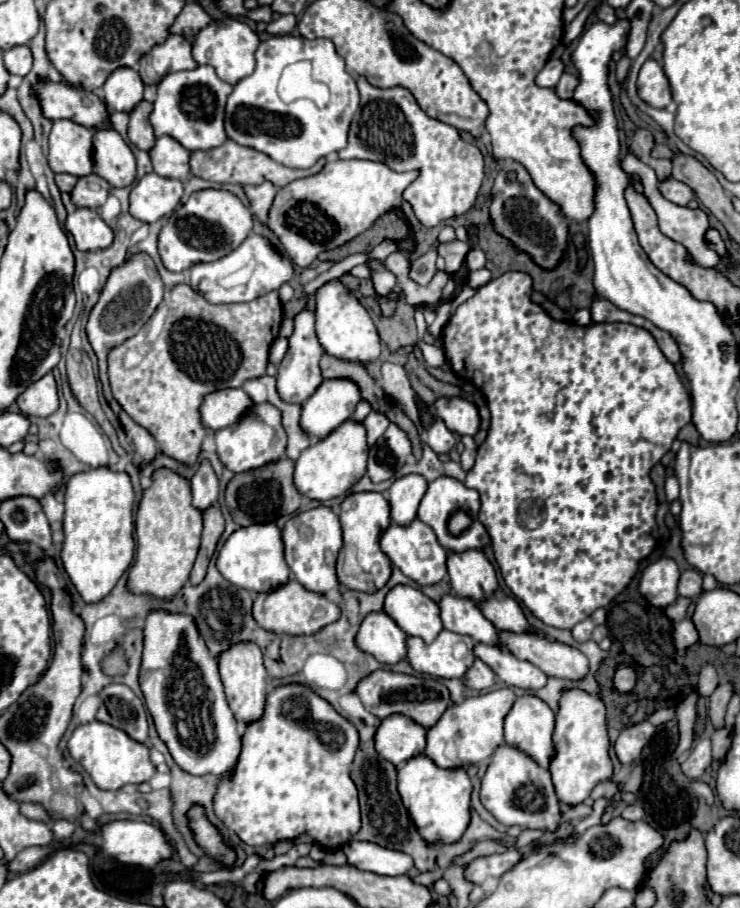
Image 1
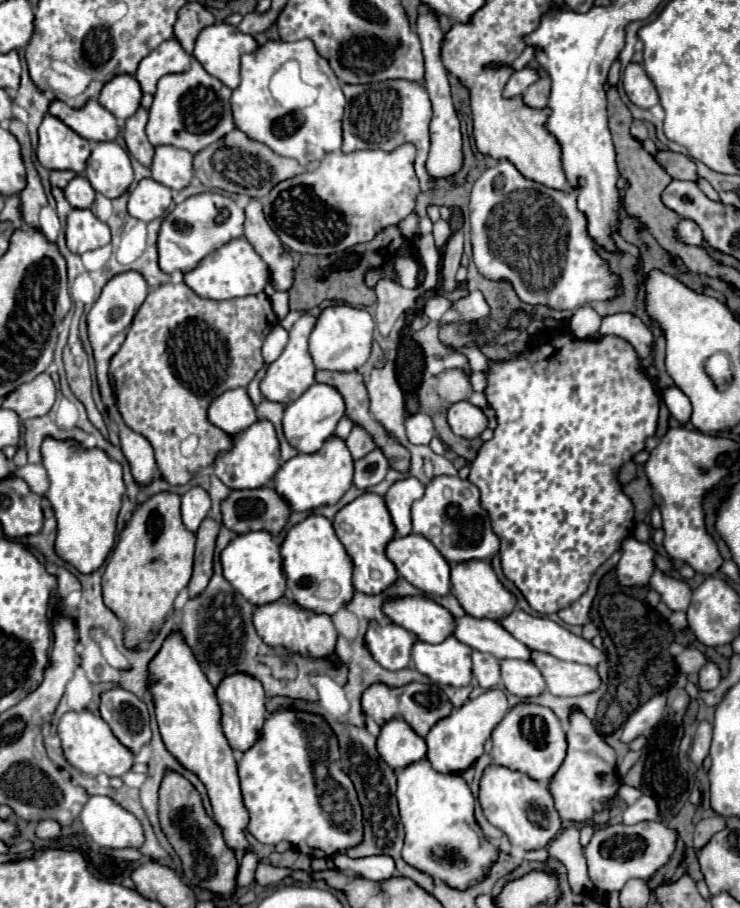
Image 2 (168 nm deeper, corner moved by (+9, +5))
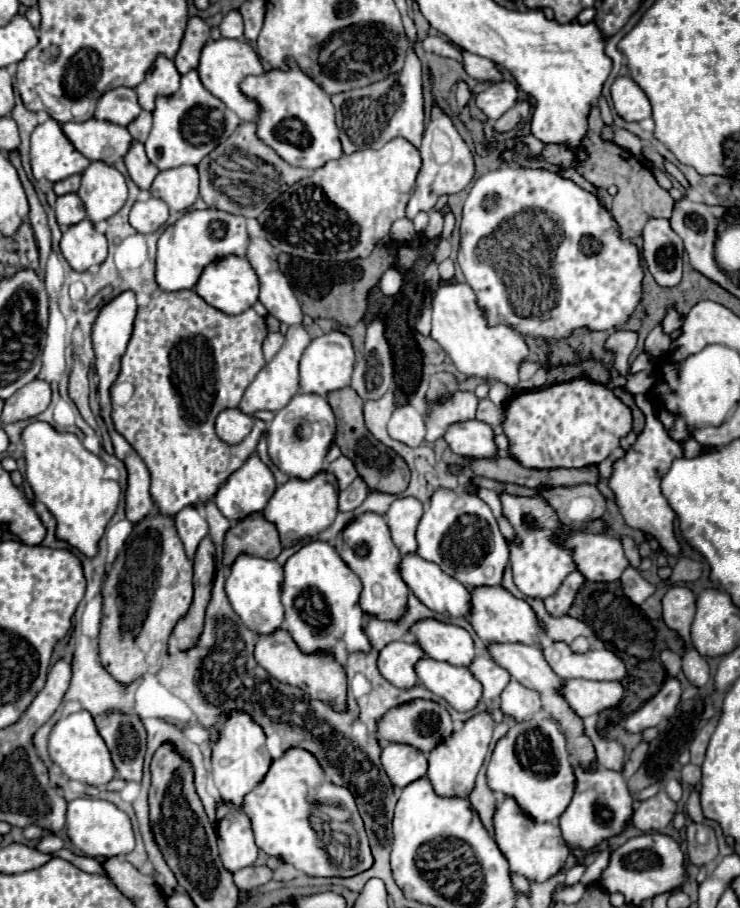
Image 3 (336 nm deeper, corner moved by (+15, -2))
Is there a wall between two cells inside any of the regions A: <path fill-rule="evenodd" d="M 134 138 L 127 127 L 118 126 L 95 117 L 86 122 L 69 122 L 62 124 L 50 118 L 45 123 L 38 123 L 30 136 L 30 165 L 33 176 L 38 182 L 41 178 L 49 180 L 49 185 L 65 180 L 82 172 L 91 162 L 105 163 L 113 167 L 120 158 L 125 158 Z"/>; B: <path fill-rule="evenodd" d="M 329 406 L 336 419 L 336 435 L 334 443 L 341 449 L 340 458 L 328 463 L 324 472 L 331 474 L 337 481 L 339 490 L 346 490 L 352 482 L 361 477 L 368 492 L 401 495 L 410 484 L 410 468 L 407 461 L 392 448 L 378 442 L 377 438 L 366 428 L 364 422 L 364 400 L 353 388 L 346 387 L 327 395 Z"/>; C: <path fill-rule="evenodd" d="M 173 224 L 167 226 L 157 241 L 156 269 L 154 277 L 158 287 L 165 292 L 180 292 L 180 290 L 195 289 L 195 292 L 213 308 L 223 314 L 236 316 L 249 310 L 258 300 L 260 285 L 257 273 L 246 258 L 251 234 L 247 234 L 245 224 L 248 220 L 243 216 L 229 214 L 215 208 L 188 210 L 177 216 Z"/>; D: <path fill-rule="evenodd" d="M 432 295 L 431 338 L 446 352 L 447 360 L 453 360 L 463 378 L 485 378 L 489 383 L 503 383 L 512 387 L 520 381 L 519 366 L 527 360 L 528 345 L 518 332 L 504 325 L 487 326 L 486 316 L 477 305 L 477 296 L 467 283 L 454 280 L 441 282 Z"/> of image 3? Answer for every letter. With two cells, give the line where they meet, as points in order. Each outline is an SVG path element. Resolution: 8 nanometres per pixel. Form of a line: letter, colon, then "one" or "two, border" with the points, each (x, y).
A: two, border (62, 125), (61, 129), (64, 135), (90, 162)
B: two, border (342, 455), (345, 455), (352, 462), (358, 476)
C: two, border (245, 257), (231, 254), (215, 259), (202, 271), (194, 288)
D: one

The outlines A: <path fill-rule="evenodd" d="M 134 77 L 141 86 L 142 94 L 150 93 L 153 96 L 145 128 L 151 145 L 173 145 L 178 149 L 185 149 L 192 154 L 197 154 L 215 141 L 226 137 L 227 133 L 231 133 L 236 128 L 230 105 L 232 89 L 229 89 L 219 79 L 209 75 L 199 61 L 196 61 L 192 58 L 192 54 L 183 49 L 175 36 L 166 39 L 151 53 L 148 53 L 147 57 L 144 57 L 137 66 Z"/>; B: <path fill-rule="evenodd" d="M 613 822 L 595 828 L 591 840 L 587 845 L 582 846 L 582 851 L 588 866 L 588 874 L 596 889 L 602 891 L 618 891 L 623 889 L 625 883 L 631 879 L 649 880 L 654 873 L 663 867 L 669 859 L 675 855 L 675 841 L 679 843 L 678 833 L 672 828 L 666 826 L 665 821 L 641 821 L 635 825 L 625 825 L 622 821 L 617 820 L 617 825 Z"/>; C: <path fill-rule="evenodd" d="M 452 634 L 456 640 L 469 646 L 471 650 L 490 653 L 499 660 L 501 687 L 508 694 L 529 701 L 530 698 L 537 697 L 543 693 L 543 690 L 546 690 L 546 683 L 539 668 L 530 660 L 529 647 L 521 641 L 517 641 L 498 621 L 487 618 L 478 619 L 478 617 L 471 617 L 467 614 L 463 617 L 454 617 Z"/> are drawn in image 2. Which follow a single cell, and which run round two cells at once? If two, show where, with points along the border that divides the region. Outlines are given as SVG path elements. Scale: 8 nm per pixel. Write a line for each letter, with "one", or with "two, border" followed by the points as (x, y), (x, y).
A: two, border (192, 58), (190, 66), (186, 70), (170, 72), (161, 76), (156, 82), (153, 95)
B: one
C: two, border (499, 660), (501, 658), (530, 660)

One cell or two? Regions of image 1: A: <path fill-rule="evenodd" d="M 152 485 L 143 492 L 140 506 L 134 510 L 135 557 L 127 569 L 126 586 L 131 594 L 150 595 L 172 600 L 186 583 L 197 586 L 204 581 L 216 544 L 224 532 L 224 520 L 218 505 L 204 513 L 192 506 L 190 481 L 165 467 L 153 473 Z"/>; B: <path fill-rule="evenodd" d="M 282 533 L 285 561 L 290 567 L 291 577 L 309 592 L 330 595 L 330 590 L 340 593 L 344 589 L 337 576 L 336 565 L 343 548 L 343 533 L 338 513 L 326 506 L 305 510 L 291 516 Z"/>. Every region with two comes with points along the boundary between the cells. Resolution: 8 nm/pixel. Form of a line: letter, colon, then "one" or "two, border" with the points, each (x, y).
A: two, border (203, 513), (199, 547), (188, 576), (189, 582)
B: one

